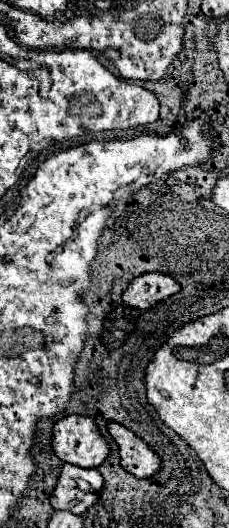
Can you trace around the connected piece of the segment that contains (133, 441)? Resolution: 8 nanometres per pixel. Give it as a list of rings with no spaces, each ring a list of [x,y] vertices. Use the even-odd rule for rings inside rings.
[[[120,423],[108,425],[108,431],[120,447],[120,463],[128,473],[142,479],[150,479],[160,471],[162,467],[160,455],[152,451],[136,433],[122,427]]]

